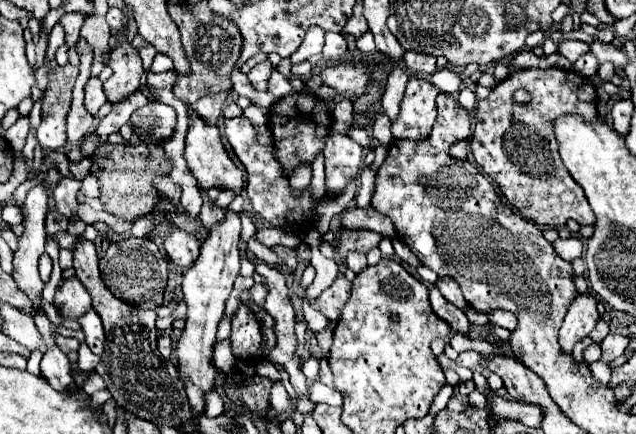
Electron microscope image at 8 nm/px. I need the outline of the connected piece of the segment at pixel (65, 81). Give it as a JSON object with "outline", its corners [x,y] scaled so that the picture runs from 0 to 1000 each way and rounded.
{"outline":[[[101,150],[75,168],[75,205],[66,233],[66,283],[60,293],[60,329],[66,343],[94,343],[104,329],[104,260],[113,237],[113,200],[123,159]]]}

